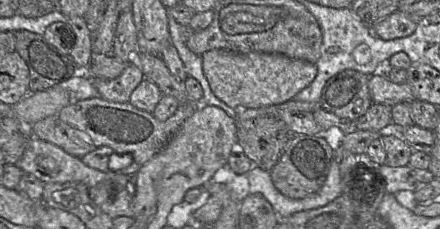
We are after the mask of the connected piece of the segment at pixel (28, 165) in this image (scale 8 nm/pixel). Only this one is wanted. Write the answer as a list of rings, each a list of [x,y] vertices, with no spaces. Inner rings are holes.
[[[37,137],[30,138],[16,165],[45,183],[81,182],[90,188],[108,176],[86,166],[79,157]]]

